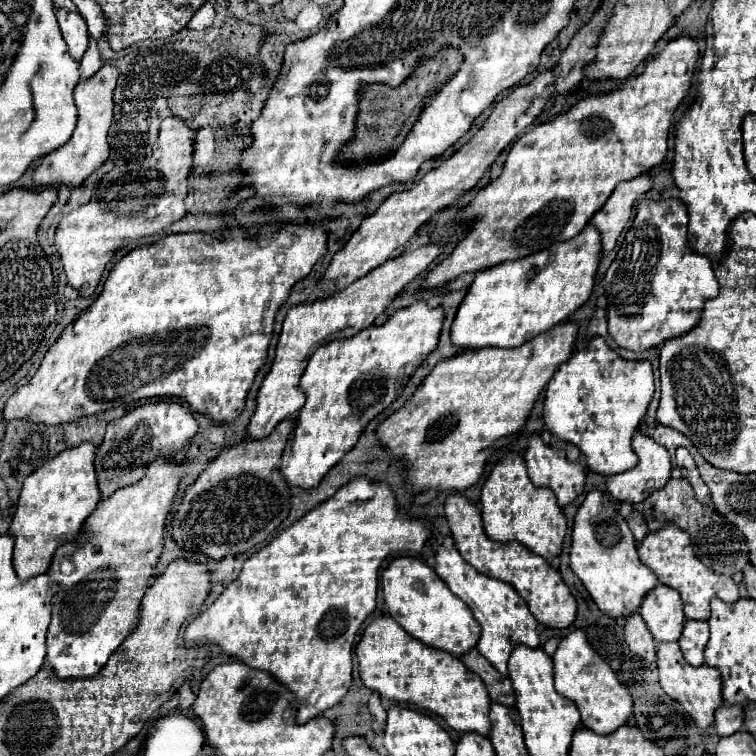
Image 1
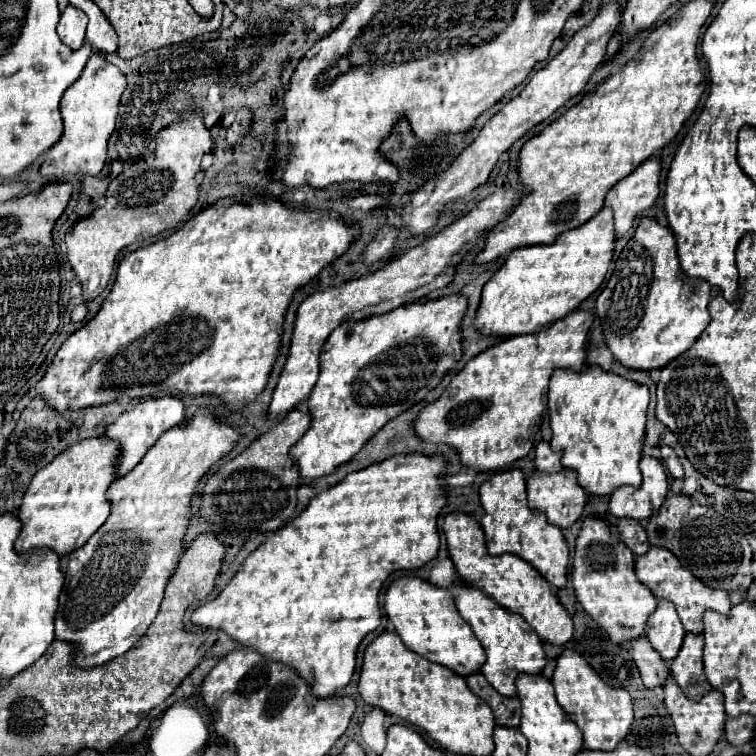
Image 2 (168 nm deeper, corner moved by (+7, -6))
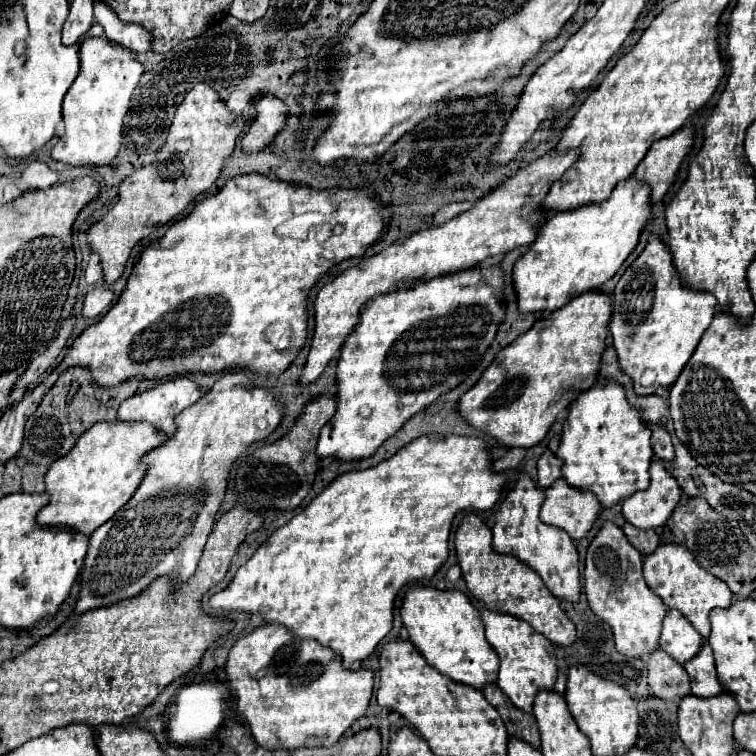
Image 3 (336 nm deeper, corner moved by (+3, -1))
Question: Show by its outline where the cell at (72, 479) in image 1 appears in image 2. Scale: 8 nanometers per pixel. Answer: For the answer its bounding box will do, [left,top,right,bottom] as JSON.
[15,437,121,555]

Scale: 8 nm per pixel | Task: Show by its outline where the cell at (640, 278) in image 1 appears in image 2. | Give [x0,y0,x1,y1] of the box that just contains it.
[595,217,711,371]

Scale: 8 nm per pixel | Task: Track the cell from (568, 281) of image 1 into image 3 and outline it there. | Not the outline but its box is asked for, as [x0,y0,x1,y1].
[513,180,651,314]

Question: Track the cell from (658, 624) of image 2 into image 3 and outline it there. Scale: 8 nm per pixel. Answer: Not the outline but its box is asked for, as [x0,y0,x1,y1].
[661,610,703,664]

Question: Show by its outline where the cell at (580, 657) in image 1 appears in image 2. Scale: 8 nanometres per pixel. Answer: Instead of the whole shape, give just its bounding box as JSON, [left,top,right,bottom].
[553,649,633,751]

